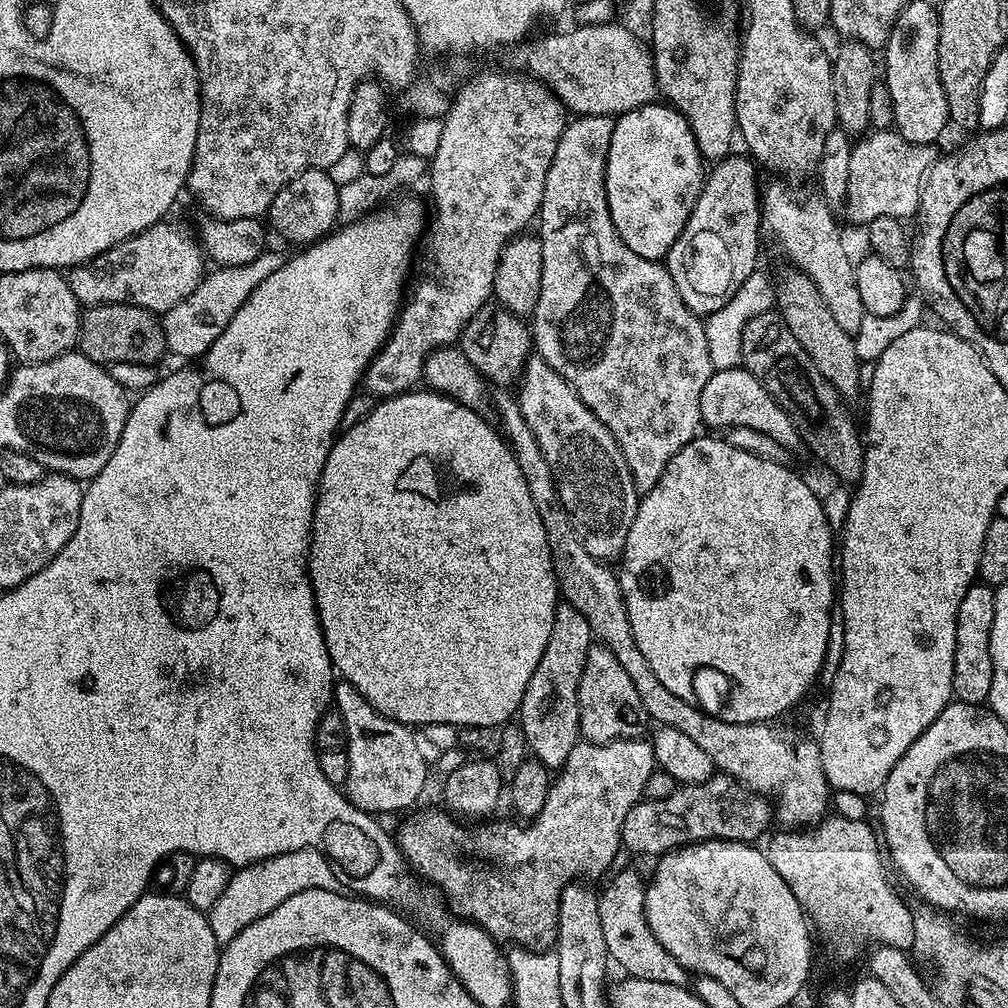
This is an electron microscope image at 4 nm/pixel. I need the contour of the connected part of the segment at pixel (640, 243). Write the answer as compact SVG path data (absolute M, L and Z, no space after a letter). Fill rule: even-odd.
M664 102L643 104L616 120L604 171L606 198L610 218L634 254L657 262L667 257L694 210L705 179L706 161L684 115L675 108Z

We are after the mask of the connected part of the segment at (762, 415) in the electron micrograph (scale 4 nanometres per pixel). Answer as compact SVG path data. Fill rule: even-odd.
M742 366L713 371L710 382L706 382L706 390L702 390L700 418L712 430L750 426L750 430L759 430L761 434L774 438L774 442L778 442L778 446L785 450L796 447L799 449L802 444L800 431L788 417L786 410L778 406L776 399L768 393L766 386L762 386L762 382L758 382L758 378L754 378L754 374L750 374Z

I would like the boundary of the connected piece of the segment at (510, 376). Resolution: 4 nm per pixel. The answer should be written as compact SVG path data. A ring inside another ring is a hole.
M489 302L478 310L478 314L474 314L474 318L470 318L470 322L466 322L458 346L487 381L493 385L500 384L496 386L512 386L519 381L530 359L534 341L529 325L521 317L515 316L501 304Z

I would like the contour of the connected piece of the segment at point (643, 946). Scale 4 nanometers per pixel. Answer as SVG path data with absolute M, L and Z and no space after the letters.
M634 870L620 871L599 893L599 917L605 935L609 959L624 968L627 975L645 978L652 982L671 985L689 985L690 974L686 968L656 938L645 920L645 881Z

